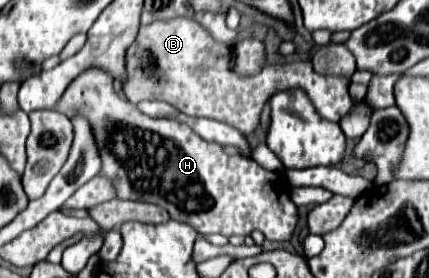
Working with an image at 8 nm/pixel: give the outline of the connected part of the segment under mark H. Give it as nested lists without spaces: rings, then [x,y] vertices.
[[[88,69],[78,75],[54,107],[68,119],[76,115],[86,117],[94,129],[94,141],[98,141],[98,153],[102,157],[100,175],[114,181],[118,189],[118,199],[144,201],[158,207],[164,207],[172,219],[192,225],[198,233],[222,233],[230,235],[250,235],[258,229],[270,241],[288,241],[296,221],[296,205],[290,199],[290,185],[282,173],[262,169],[254,159],[240,155],[226,155],[218,143],[208,143],[196,135],[186,123],[174,119],[154,119],[146,117],[136,105],[122,101],[112,89],[112,77],[102,69]]]

